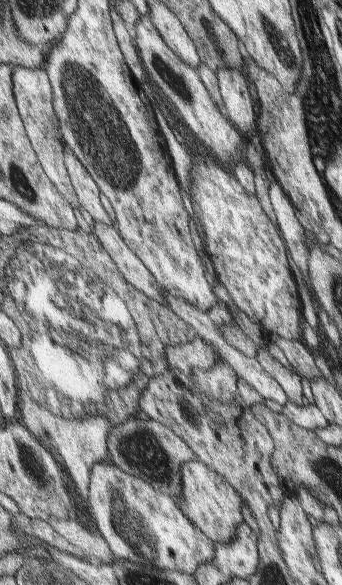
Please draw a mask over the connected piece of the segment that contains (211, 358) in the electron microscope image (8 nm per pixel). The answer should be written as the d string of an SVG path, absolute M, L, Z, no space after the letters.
M197 335L184 344L169 346L165 355L168 369L179 370L188 376L195 368L207 371L221 361L217 352Z

